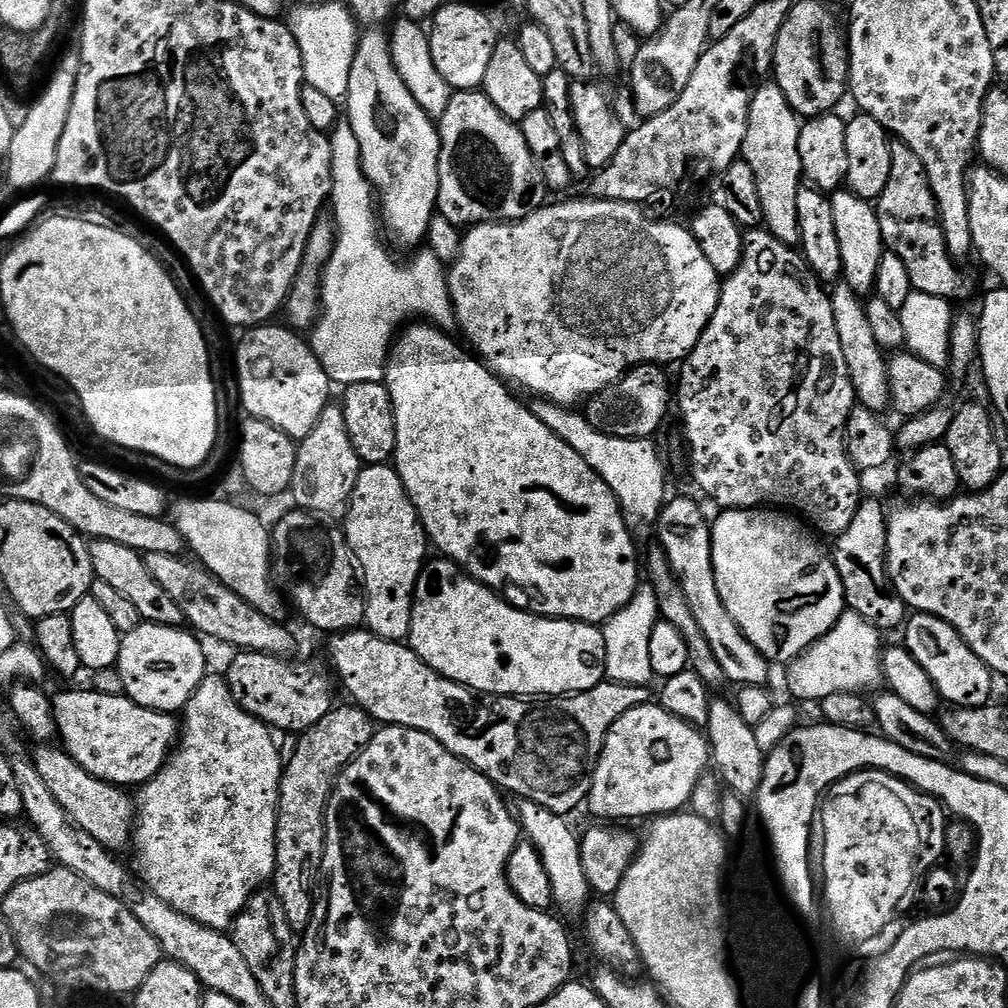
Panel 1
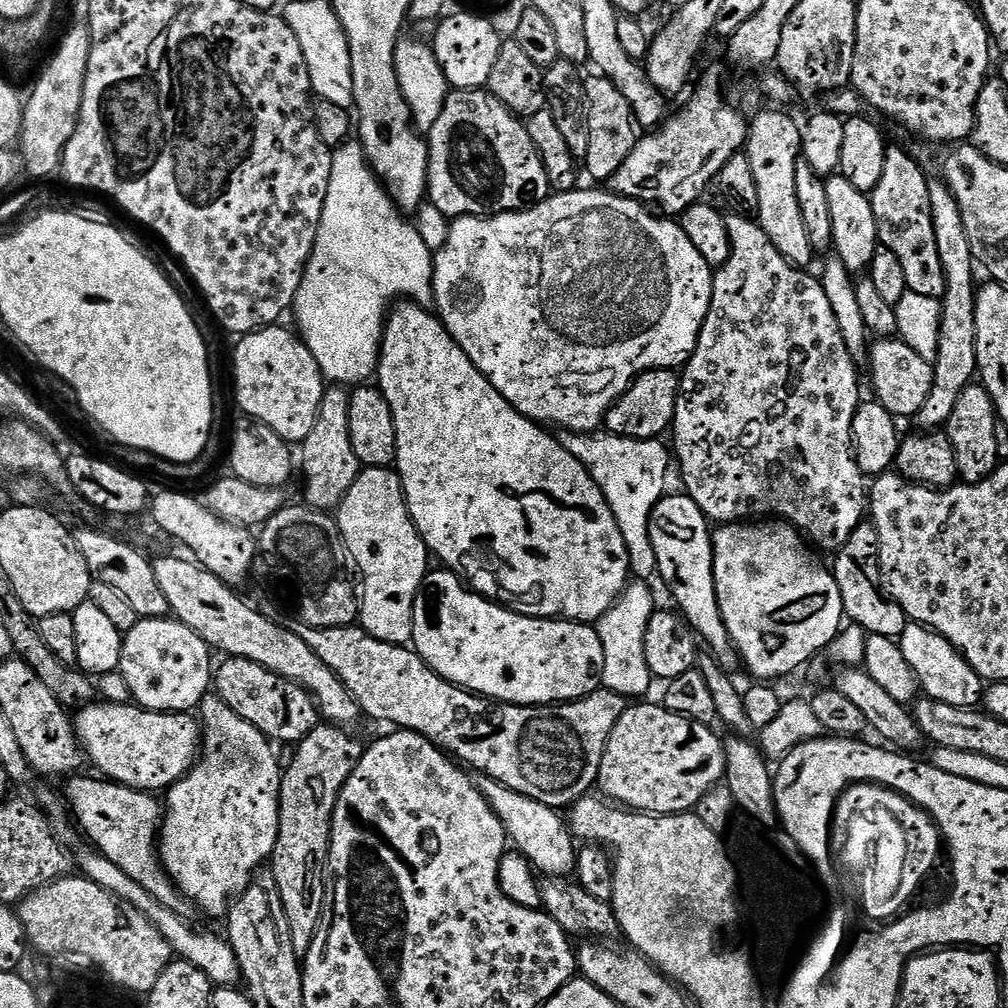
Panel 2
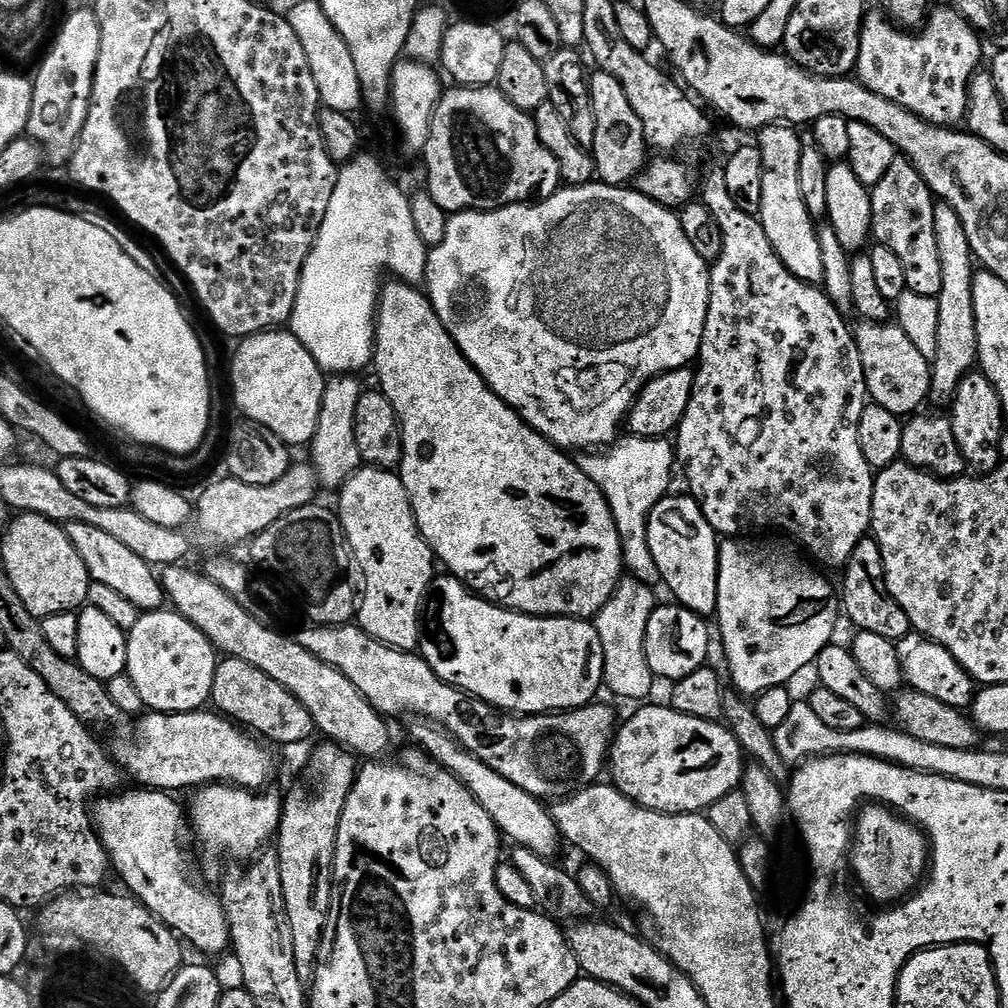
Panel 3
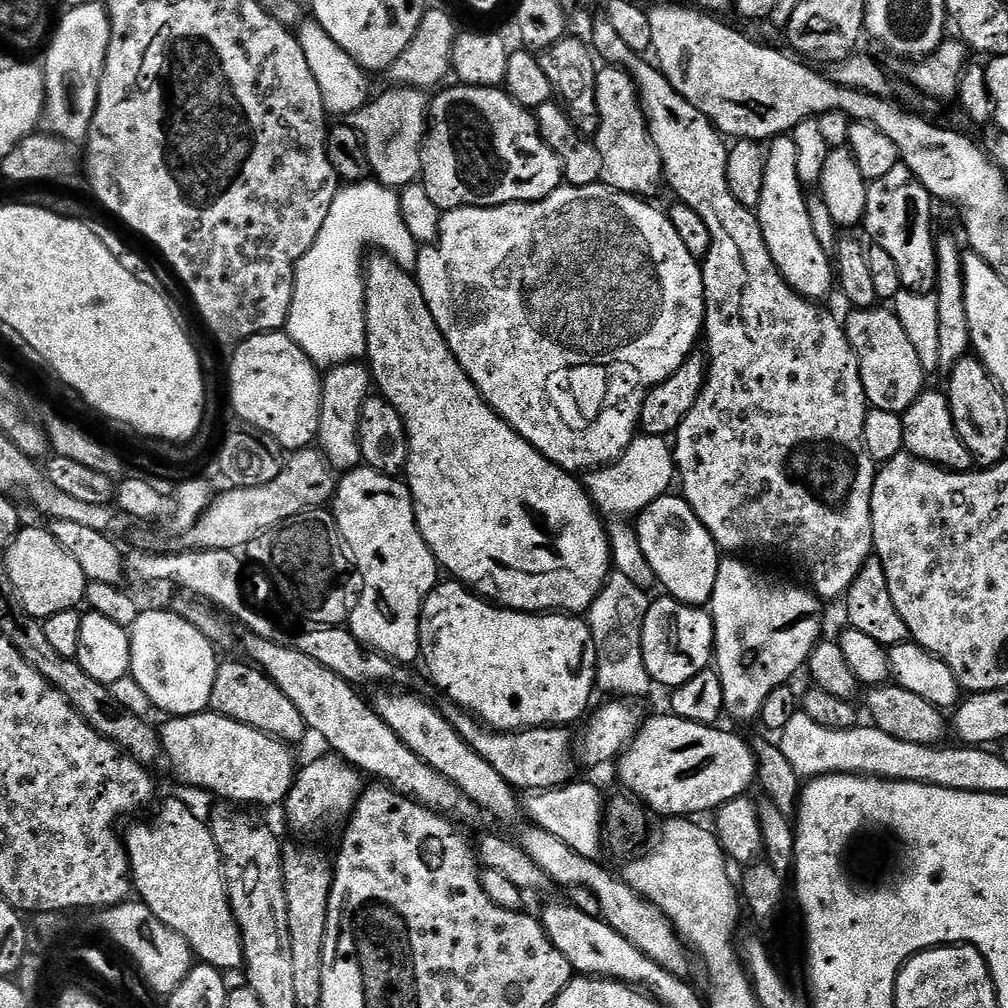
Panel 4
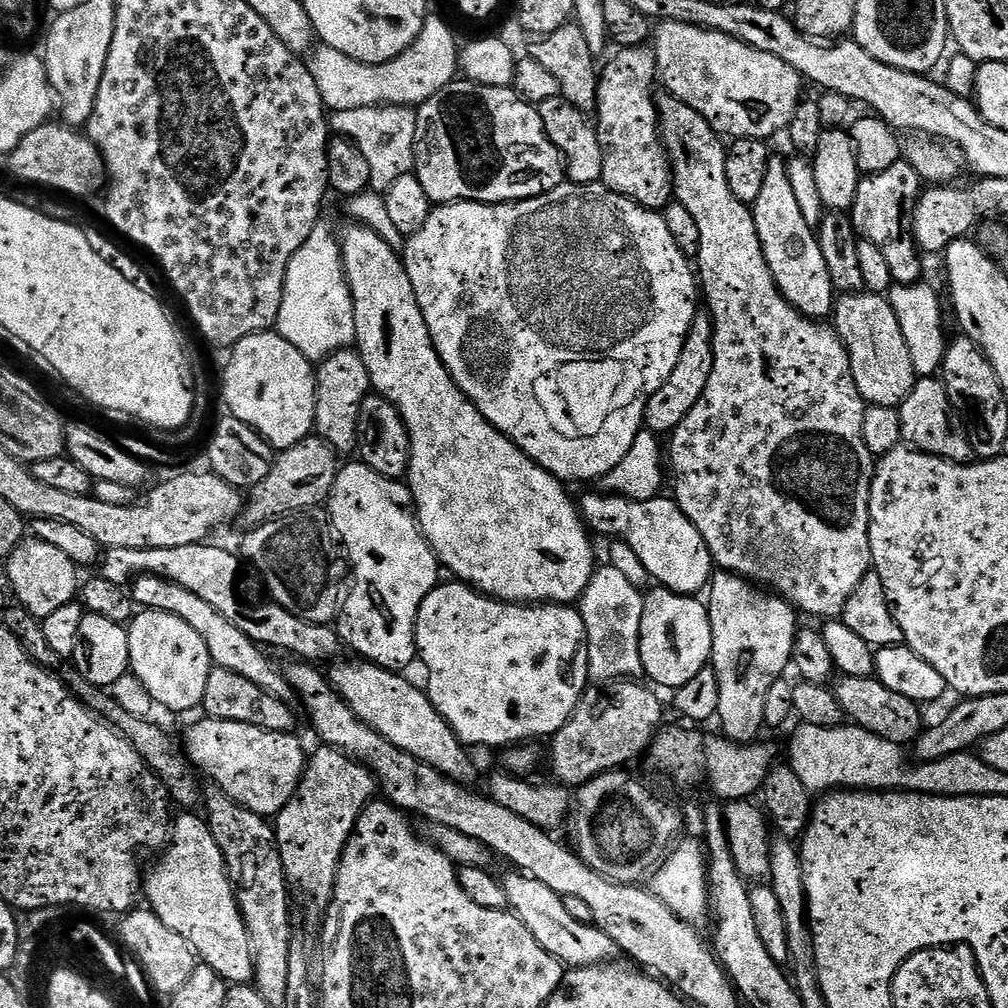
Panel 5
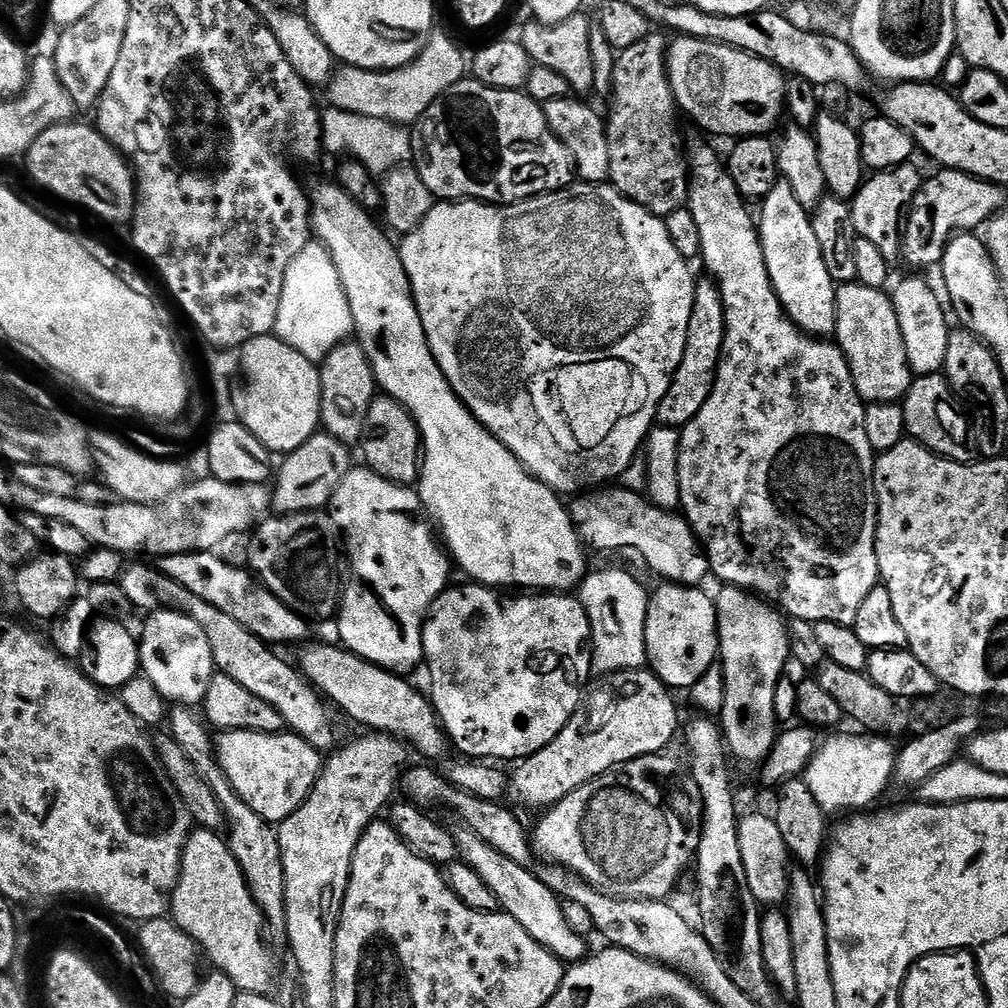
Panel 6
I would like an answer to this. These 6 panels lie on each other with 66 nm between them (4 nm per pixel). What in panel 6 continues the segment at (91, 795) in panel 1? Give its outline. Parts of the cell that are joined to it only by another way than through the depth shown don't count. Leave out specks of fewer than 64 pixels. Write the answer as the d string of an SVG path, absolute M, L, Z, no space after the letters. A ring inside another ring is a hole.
M197 827L188 835L180 863L180 877L170 897L175 927L195 940L212 959L211 967L224 972L237 990L271 993L276 980L276 960L264 945L266 921L254 902L246 878L220 832Z

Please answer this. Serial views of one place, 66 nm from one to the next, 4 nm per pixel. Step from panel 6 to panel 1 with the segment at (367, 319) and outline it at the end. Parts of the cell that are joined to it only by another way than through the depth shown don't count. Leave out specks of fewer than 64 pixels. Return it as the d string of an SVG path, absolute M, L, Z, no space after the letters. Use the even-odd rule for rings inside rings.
M412 322L397 335L388 363L384 370L383 384L388 387L392 405L396 408L396 454L394 467L402 478L404 488L416 507L420 524L424 527L425 537L430 541L431 547L436 548L441 557L452 560L467 571L473 580L488 585L493 590L509 580L520 588L529 588L540 595L544 603L543 615L566 620L579 620L581 624L603 625L622 606L634 598L636 589L642 583L642 564L636 561L636 544L634 534L628 529L624 515L620 513L620 503L614 498L610 486L602 482L602 478L590 466L586 466L586 458L578 454L554 430L542 426L542 422L532 413L531 407L519 404L508 393L509 385L497 376L487 364L481 362L475 355L463 352L447 331L441 330L428 322Z

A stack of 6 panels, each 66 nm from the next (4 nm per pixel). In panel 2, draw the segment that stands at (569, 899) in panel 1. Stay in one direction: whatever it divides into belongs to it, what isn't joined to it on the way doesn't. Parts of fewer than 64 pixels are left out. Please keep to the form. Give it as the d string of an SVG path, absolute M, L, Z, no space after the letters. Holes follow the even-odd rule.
M477 775L475 777L476 789L486 798L486 802L498 814L504 832L508 835L511 847L521 852L537 873L545 877L562 876L571 877L576 871L577 841L574 839L572 829L566 823L559 811L526 794L518 794L518 790L510 790L502 786L494 778Z

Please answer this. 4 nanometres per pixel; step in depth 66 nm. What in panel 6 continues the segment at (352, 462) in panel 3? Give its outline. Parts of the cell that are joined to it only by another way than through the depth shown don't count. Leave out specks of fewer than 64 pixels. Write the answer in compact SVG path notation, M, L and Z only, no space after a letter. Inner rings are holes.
M342 342L326 354L326 358L319 361L320 369L320 422L323 431L329 432L338 442L349 446L359 445L364 438L366 426L366 410L370 410L370 402L378 395L376 379L372 373L370 362L366 358L364 348L359 342Z

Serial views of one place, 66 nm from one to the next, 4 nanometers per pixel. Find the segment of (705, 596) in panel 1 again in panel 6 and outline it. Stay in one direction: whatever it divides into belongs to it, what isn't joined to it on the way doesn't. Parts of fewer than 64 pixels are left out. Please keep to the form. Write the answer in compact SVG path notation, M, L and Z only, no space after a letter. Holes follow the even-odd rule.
M616 486L585 491L570 504L572 524L581 541L588 546L593 544L600 552L633 548L661 576L661 581L673 585L703 585L703 580L710 576L708 558L683 515L659 508L647 495L623 486L612 487Z

